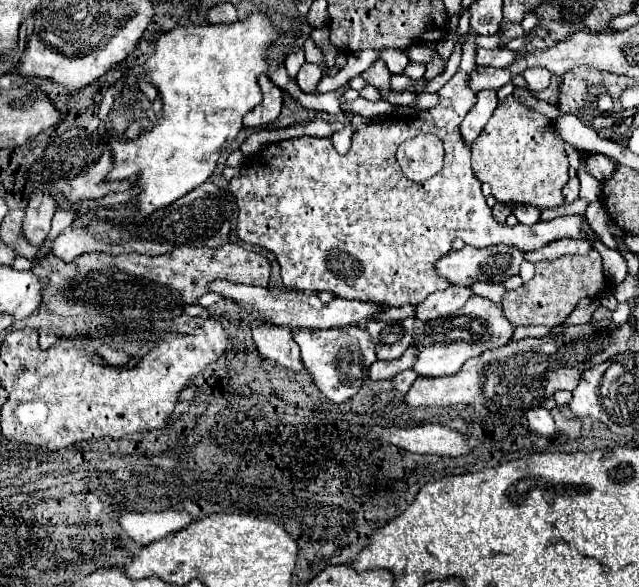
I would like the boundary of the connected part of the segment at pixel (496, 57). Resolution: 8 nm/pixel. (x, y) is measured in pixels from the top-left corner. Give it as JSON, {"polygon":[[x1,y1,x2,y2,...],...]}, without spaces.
{"polygon":[[477,48,477,66,481,64,491,64,495,68,505,68,507,62,511,62,511,58,515,58,515,52,503,48,503,50,483,50]]}

